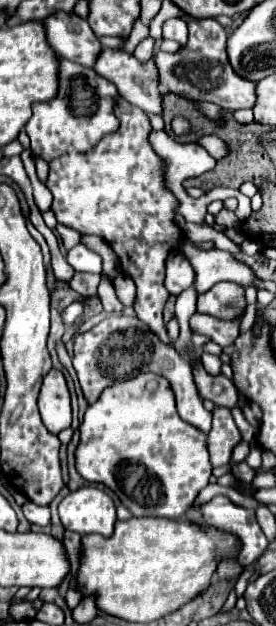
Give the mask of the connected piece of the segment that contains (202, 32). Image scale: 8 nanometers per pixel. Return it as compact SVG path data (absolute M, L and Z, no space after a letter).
M199 20L189 24L189 40L181 46L175 54L169 52L155 52L153 60L159 70L159 84L167 86L169 92L199 100L199 102L213 102L227 110L239 108L253 108L255 104L255 84L239 78L225 54L225 40L227 32L215 20Z

